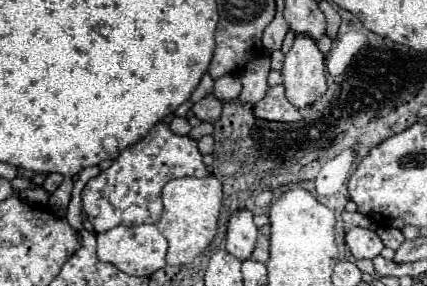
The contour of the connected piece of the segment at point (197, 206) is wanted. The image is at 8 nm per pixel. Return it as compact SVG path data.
M215 176L175 178L165 184L161 198L165 208L157 228L169 240L167 264L191 264L215 238L221 210L221 182Z

